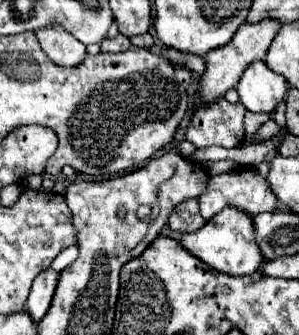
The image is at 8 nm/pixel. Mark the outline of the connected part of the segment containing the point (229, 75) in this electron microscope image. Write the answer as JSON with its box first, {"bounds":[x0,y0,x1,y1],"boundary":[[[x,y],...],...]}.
{"bounds":[196,20,280,102],"boundary":[[[264,20],[264,22],[256,22],[256,24],[242,24],[240,30],[234,34],[234,38],[216,50],[210,50],[204,60],[206,60],[206,70],[202,74],[202,80],[198,82],[196,94],[200,94],[200,98],[204,102],[214,102],[218,98],[222,98],[226,94],[228,88],[234,88],[242,76],[242,72],[256,60],[264,60],[270,42],[274,40],[276,32],[280,30],[280,22],[272,22],[272,20]]]}

